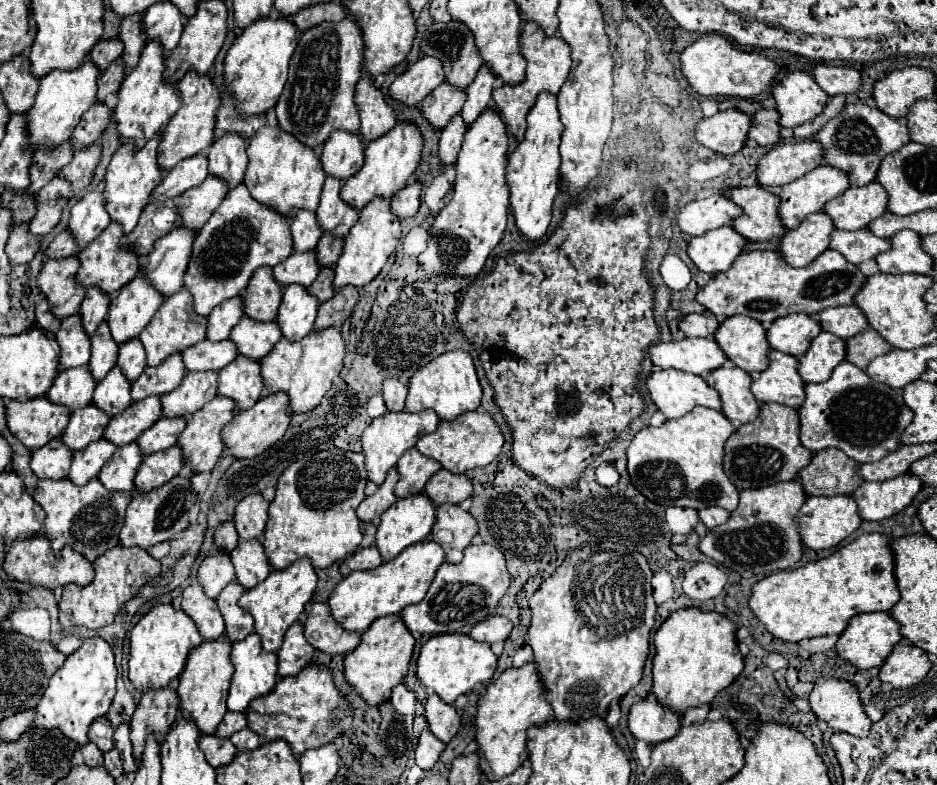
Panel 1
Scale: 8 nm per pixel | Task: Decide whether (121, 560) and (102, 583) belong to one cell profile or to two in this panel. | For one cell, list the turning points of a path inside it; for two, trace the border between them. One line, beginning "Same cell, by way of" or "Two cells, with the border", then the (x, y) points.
Same cell, by way of (108, 579)

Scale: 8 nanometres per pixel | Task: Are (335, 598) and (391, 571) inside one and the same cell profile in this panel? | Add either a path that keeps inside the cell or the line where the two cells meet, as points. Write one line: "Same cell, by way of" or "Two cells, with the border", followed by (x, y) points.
Same cell, by way of (364, 589)

